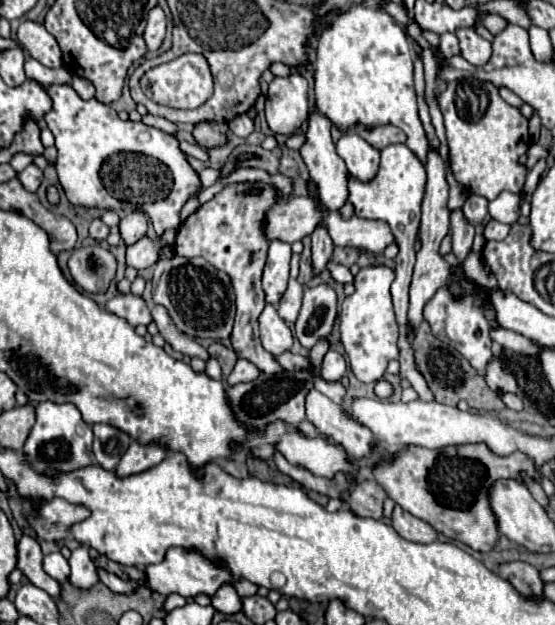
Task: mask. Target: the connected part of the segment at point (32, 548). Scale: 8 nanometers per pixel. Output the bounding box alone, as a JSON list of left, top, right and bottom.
[17,534,61,598]

